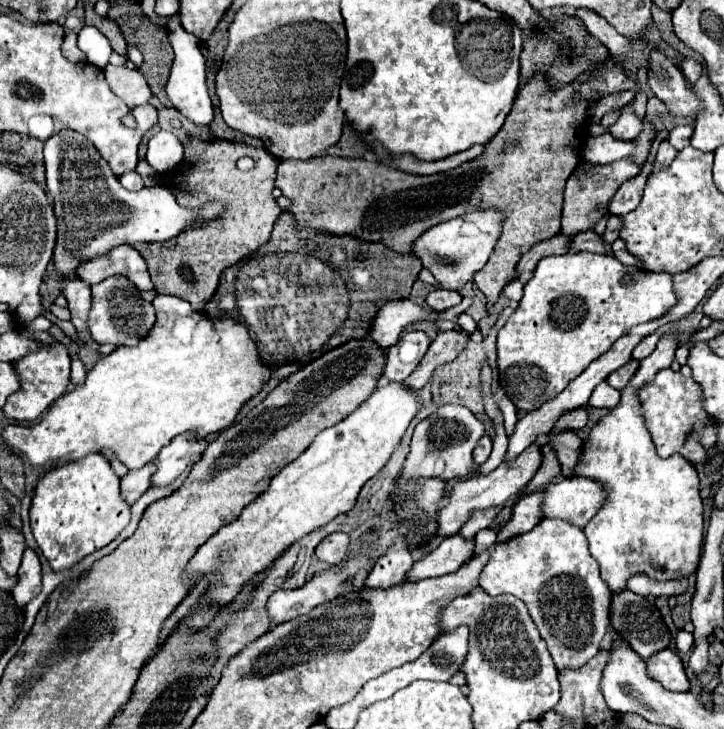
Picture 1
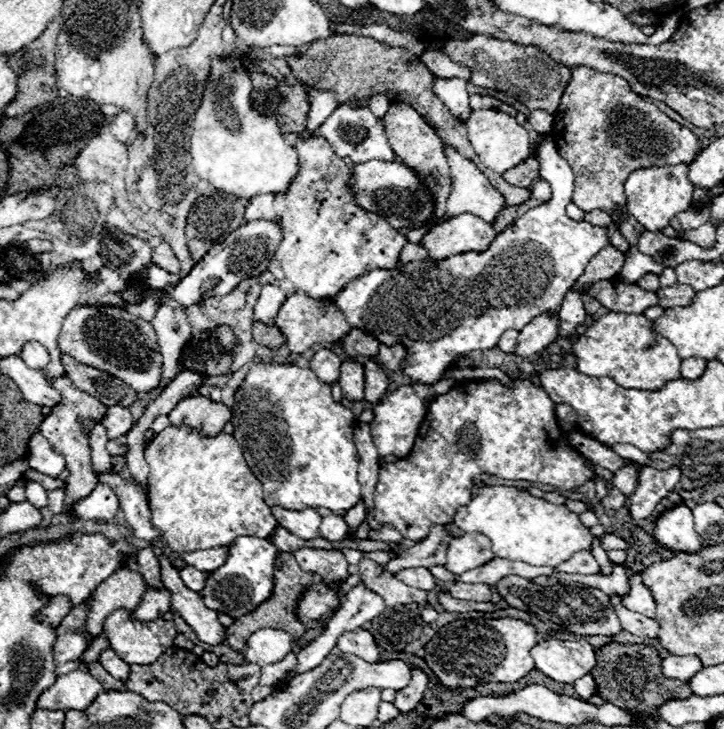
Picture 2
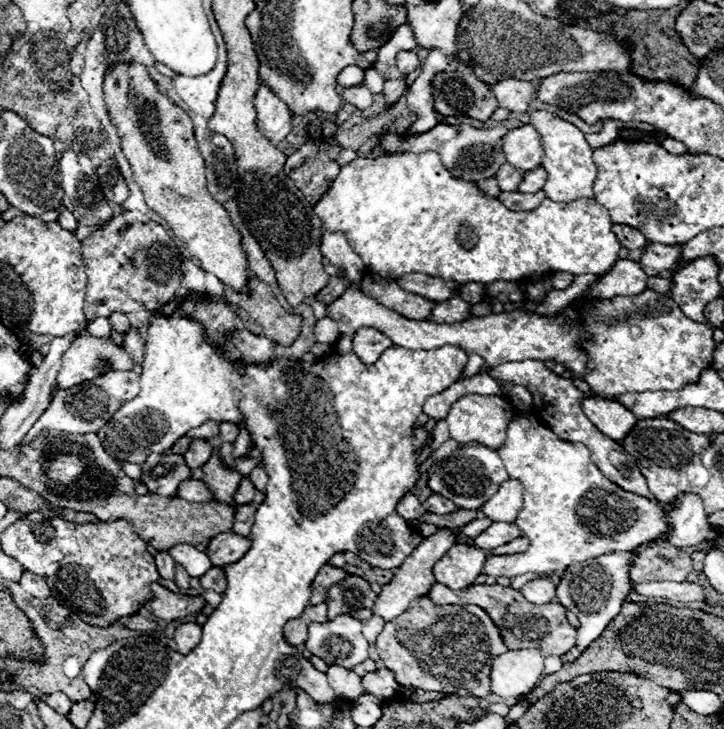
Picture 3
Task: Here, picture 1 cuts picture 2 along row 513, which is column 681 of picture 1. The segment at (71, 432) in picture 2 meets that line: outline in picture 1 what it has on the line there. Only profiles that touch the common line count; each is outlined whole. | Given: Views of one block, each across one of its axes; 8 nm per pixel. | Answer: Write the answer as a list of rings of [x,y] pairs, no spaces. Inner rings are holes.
[[[686,58],[686,60],[680,64],[680,68],[682,68],[684,76],[690,80],[690,84],[696,84],[696,80],[698,80],[700,74],[702,74],[700,62],[696,62],[696,60],[692,60],[692,58]]]

